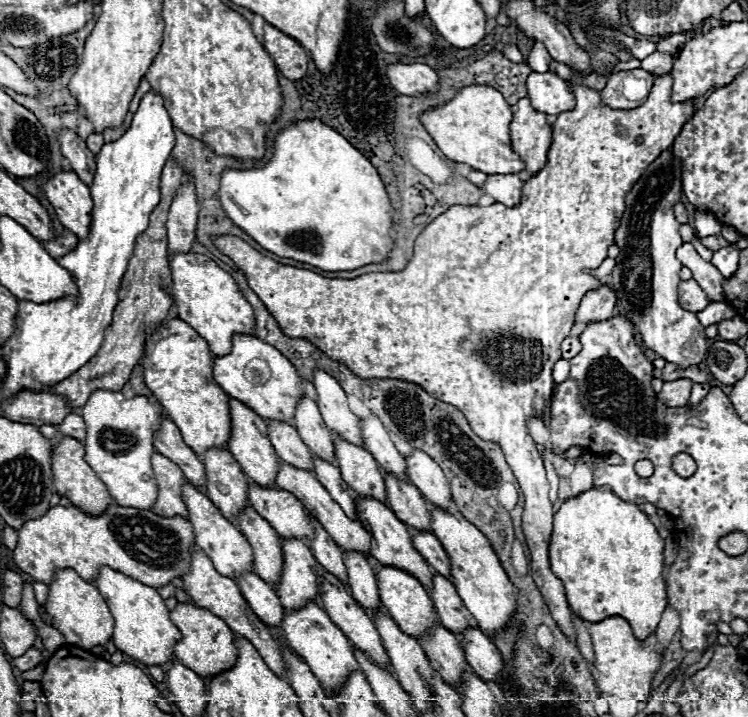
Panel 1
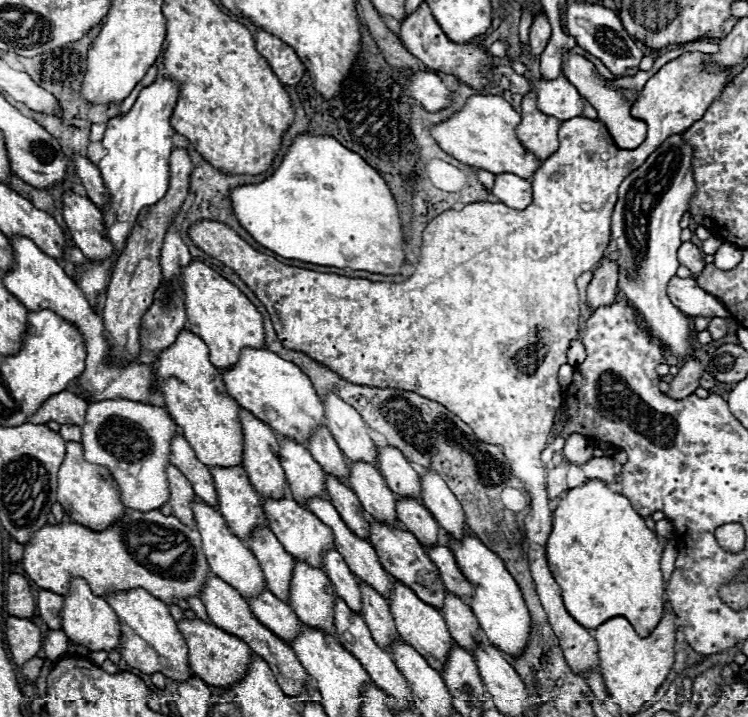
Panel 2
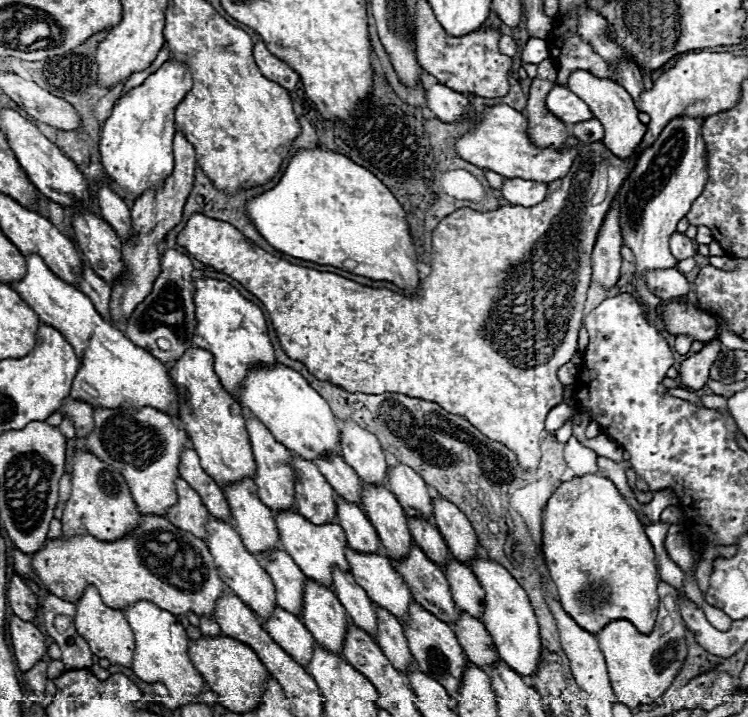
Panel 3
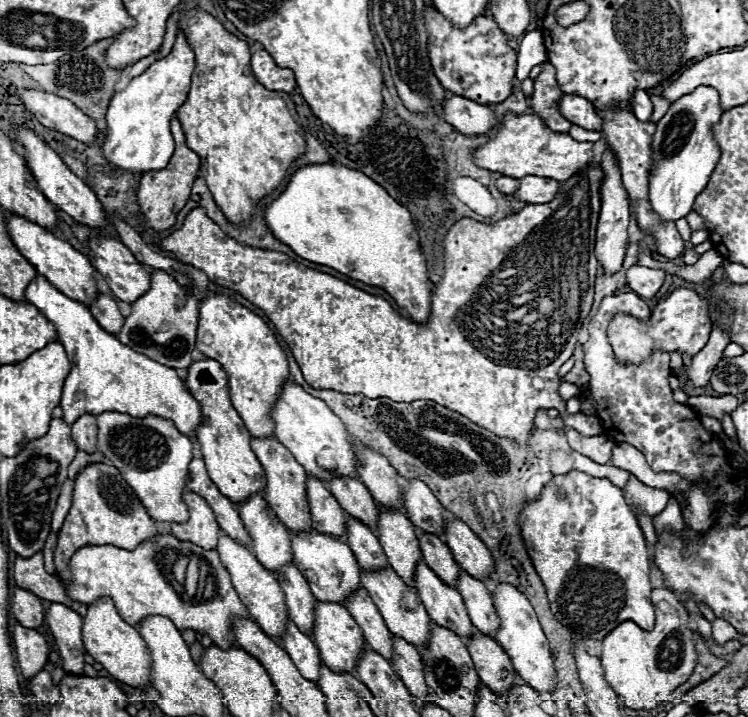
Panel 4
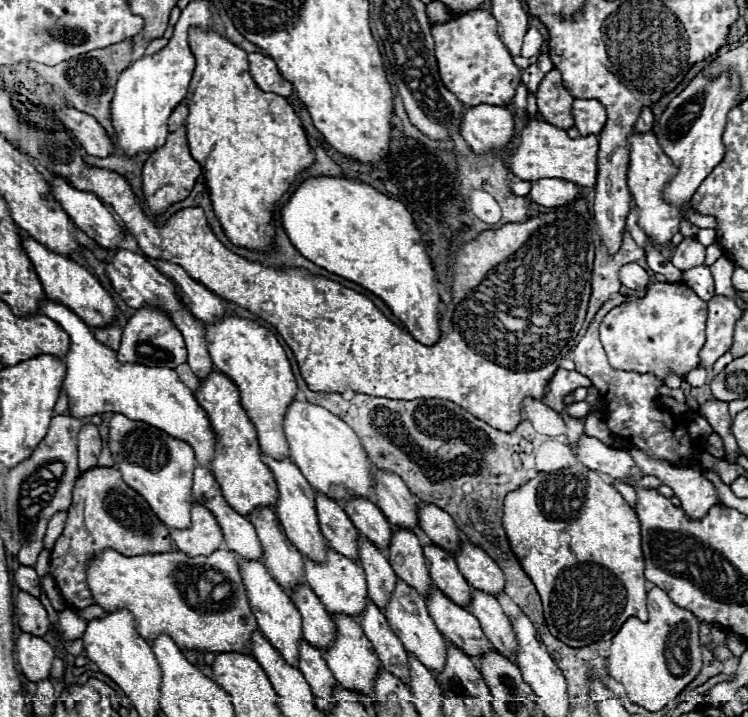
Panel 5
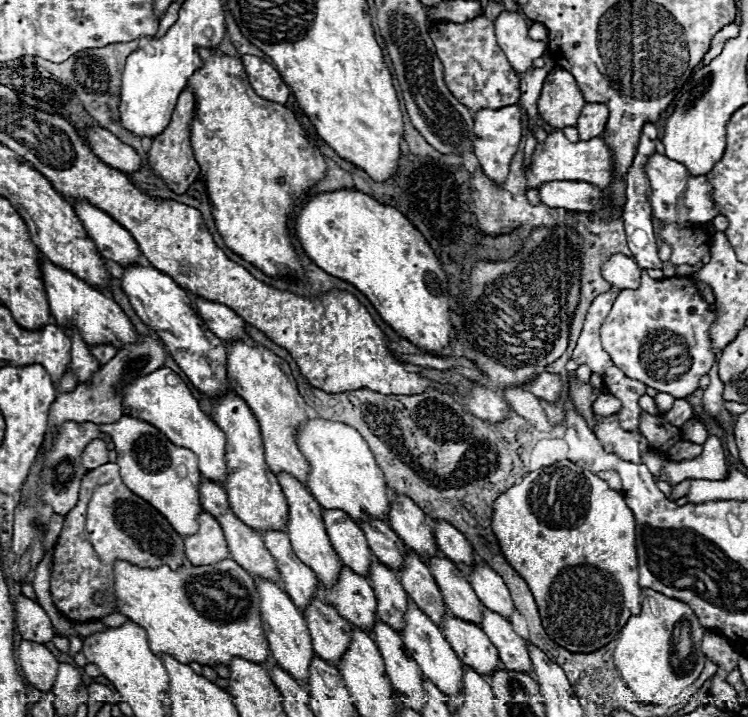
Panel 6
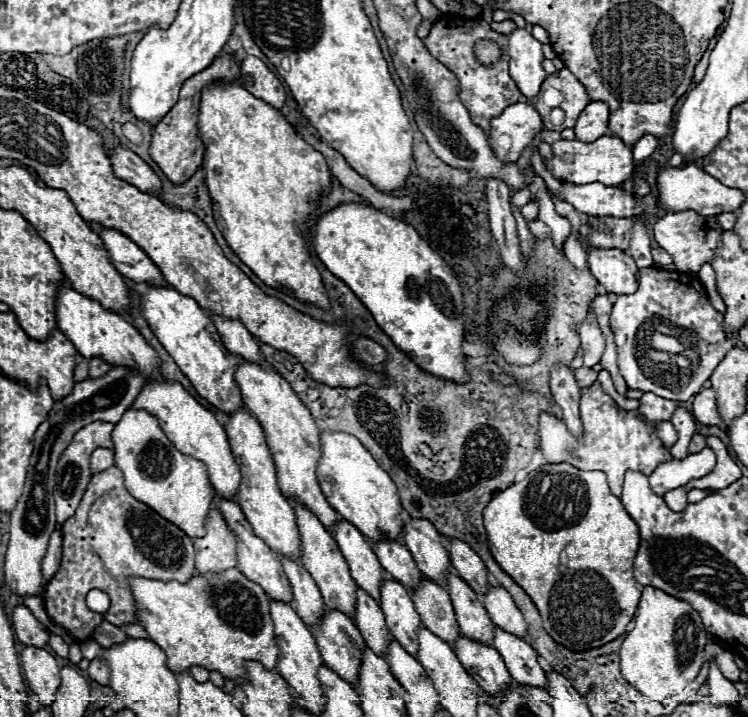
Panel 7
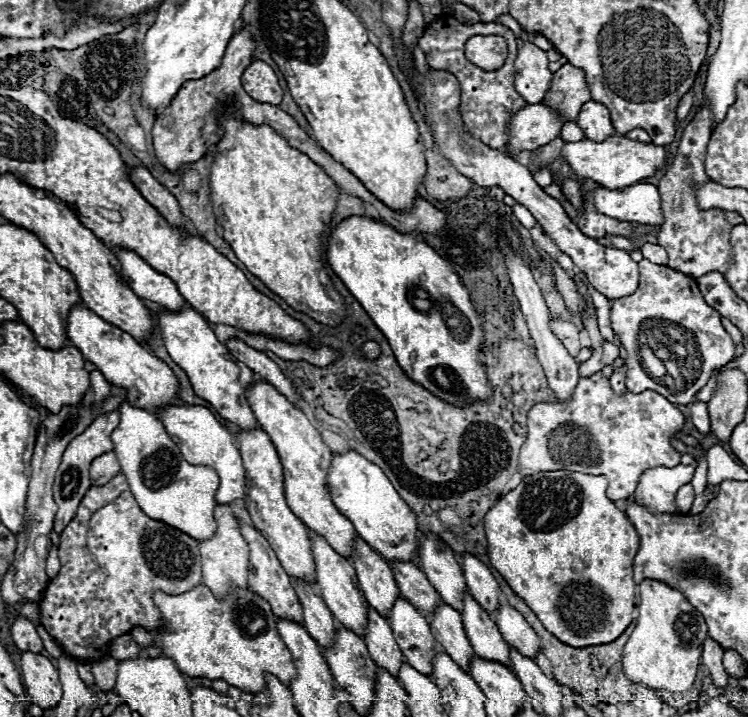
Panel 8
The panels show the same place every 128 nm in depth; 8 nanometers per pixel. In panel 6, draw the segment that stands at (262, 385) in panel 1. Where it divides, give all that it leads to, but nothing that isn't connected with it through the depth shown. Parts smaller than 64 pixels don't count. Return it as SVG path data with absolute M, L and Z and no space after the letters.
M324 418L308 420L298 432L298 446L310 462L308 490L324 508L336 508L350 518L364 520L388 520L390 498L386 494L386 480L378 468L364 438L342 422Z

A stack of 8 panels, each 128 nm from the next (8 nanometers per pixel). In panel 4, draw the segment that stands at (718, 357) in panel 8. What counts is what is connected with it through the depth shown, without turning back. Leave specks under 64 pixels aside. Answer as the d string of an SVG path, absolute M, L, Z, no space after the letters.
M676 288L668 298L660 300L652 308L646 322L630 314L616 314L608 324L608 342L618 364L642 364L644 360L650 360L656 350L694 356L708 342L710 330L712 320L708 316L708 300L690 288Z

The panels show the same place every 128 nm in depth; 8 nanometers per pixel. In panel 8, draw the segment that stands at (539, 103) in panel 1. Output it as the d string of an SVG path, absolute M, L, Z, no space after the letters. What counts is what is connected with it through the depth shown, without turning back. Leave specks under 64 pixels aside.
M590 100L582 106L576 122L588 140L606 140L614 132L608 108L596 100Z

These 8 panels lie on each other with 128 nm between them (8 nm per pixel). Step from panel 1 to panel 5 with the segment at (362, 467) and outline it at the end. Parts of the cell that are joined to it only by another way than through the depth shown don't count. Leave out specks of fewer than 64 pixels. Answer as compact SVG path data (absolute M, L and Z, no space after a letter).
M396 526L392 528L388 560L400 580L404 580L410 588L414 588L422 598L428 598L432 580L424 562L422 546L418 544L414 532Z

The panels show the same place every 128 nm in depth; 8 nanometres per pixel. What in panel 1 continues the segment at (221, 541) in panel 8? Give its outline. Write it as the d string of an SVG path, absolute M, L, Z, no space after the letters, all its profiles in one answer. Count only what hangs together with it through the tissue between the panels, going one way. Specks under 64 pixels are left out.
M162 454L152 456L152 466L158 480L158 500L152 506L152 512L156 512L158 516L186 518L188 512L182 500L182 486L186 480L184 480L182 470L178 468L178 464L174 464Z

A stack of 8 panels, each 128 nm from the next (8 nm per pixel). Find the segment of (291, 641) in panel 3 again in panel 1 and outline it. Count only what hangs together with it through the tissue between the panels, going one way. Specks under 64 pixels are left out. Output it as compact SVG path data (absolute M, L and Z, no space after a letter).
M252 572L240 576L236 582L238 582L244 598L248 600L250 608L260 616L260 620L264 620L268 626L278 628L282 624L286 610L282 608L276 592L260 576L256 576Z

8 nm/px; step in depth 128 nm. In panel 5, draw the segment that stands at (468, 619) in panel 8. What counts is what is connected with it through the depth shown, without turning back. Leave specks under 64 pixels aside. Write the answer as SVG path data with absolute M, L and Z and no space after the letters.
M436 544L424 546L424 556L430 568L434 586L438 586L454 604L468 608L472 598L472 588L466 582L466 578L460 574L454 556L450 556L446 550L442 550Z

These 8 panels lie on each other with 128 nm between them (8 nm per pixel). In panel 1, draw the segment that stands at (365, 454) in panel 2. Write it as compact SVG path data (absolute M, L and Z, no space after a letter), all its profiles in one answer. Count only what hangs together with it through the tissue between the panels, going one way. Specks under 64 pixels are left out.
M314 372L314 386L318 392L318 408L324 416L326 426L350 444L360 444L364 448L360 420L348 408L348 398L340 384L326 372Z

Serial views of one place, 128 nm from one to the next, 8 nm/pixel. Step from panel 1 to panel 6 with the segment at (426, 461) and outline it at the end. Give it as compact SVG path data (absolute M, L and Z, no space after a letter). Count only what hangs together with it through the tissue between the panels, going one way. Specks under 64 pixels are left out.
M476 564L472 574L468 576L472 588L476 590L480 602L492 610L492 612L500 612L500 616L504 616L506 620L510 620L512 612L514 612L514 604L510 600L510 592L504 584L504 580L486 564Z

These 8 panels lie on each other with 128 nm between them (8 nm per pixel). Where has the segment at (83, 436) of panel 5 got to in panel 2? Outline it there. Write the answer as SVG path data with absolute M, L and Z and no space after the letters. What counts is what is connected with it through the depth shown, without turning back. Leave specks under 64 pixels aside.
M64 390L48 398L34 416L28 418L28 422L34 424L46 424L50 420L56 420L60 424L76 424L84 426L84 412L88 408L88 402L80 396Z

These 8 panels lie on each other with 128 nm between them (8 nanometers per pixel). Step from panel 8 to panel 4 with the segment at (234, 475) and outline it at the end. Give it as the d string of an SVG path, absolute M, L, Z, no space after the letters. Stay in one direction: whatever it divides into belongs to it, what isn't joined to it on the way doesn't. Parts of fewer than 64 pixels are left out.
M36 276L26 288L26 300L34 304L56 328L58 342L66 348L70 362L74 364L64 380L62 390L62 410L68 424L76 422L82 414L102 414L102 412L124 412L134 418L160 416L170 420L178 432L196 438L196 428L200 426L202 412L200 404L188 392L174 368L158 364L144 354L134 352L118 340L118 336L104 332L90 310L64 296L60 290L48 284L44 276Z

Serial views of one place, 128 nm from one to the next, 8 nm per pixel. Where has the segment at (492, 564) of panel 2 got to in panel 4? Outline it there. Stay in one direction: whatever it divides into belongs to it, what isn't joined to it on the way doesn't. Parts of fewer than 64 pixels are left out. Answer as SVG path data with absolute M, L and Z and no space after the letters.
M500 582L496 586L496 592L492 594L494 604L496 604L496 612L502 620L500 630L496 634L496 642L508 652L516 672L526 680L528 686L532 686L534 690L542 692L542 694L552 694L558 686L558 678L556 678L556 670L552 664L552 654L546 642L546 636L538 624L536 612L530 606L530 602L526 600L526 596L522 592L518 592L514 586Z

